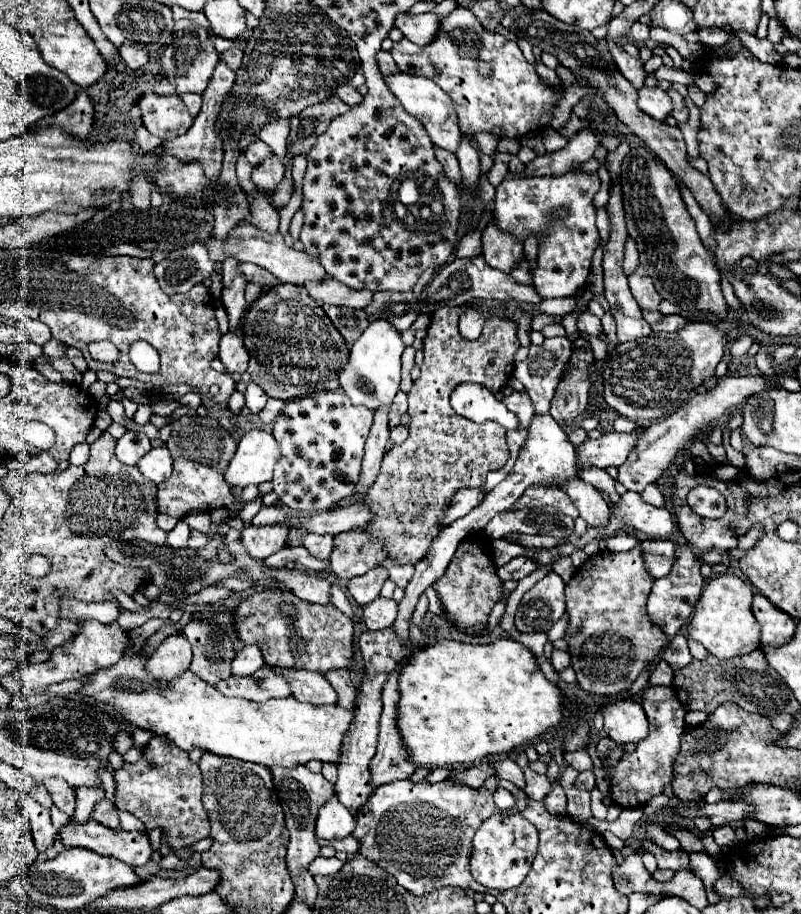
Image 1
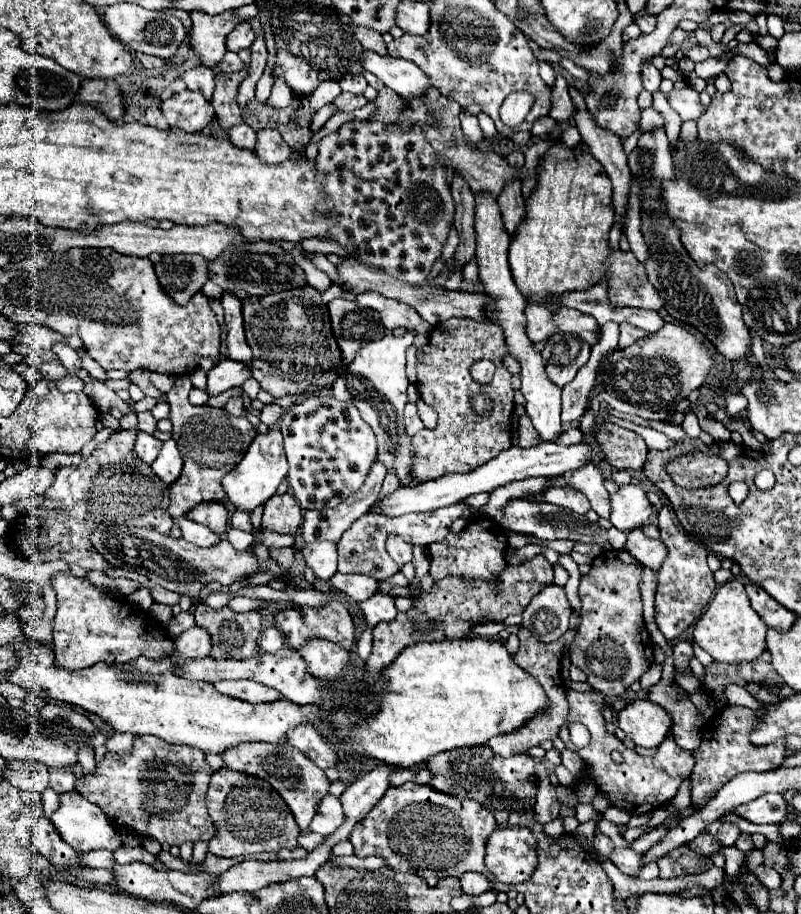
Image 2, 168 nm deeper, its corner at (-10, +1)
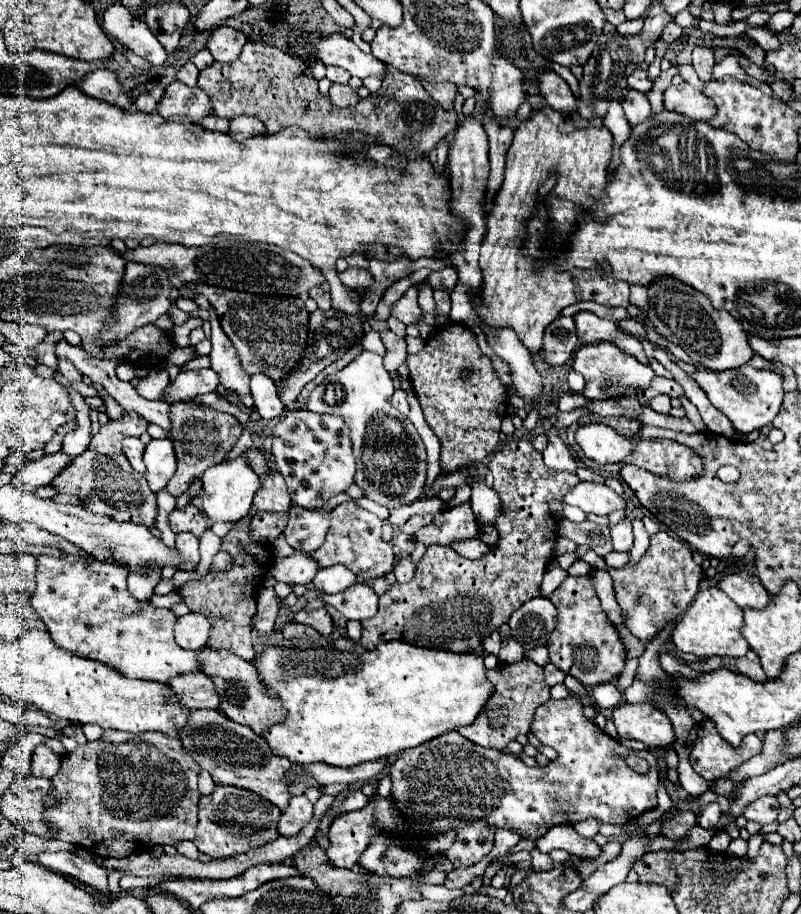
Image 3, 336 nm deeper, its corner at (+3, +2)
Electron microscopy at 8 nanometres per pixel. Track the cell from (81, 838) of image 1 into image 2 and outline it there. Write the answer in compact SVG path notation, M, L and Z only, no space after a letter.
M79 792L63 794L61 796L61 808L51 816L53 826L61 834L61 838L77 852L93 852L93 850L117 850L121 848L121 834L113 828L111 820L97 808L93 802L85 800Z

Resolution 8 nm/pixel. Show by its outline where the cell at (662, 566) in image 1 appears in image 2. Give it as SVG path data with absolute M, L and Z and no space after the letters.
M637 528L637 530L633 530L633 532L627 534L625 550L631 552L641 564L645 564L647 568L651 568L655 576L659 576L661 564L663 564L665 556L669 554L663 540L649 540L649 538L645 538L643 532L641 532L641 528Z

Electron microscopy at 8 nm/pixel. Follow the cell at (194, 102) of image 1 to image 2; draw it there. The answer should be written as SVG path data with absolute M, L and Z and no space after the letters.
M197 66L193 70L187 70L183 74L183 80L187 84L189 90L197 90L201 92L207 100L213 98L213 90L215 90L215 72L211 68L205 66Z

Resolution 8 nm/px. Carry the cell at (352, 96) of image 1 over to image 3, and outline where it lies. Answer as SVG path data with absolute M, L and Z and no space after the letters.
M326 67L326 77L332 81L332 83L348 83L350 81L350 75L348 71L344 71L342 67Z

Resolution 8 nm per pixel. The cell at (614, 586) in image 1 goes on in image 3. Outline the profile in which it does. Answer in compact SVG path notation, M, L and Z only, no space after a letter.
M588 575L568 577L548 599L558 609L558 625L548 641L550 661L566 675L576 677L582 685L596 687L600 683L614 681L614 677L618 677L624 669L626 651L618 631L600 607L592 579Z

